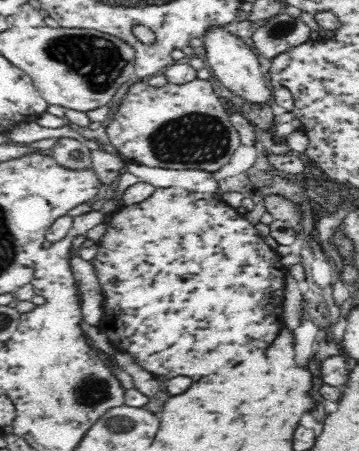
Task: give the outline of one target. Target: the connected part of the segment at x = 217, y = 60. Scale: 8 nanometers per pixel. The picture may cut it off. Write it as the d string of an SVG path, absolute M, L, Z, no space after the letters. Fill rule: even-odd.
M211 26L202 36L206 51L206 65L224 87L233 93L234 100L236 101L240 95L240 97L244 97L241 101L259 104L259 106L267 104L271 107L274 95L265 86L265 78L268 73L255 49L247 45L239 36L222 27Z

